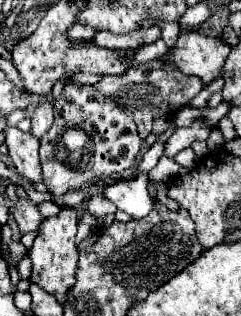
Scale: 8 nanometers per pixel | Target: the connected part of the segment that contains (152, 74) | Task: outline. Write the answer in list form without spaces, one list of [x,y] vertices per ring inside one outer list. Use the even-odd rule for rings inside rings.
[[[155,58],[141,66],[129,68],[123,76],[105,76],[95,86],[105,96],[115,96],[115,100],[119,100],[119,104],[123,104],[125,112],[131,112],[131,116],[135,118],[135,124],[139,128],[139,136],[145,140],[151,132],[153,120],[159,116],[165,116],[173,110],[171,96],[175,96],[175,112],[177,112],[179,108],[187,106],[187,102],[203,88],[203,82],[197,76],[181,74],[173,62],[167,62],[165,58]]]

